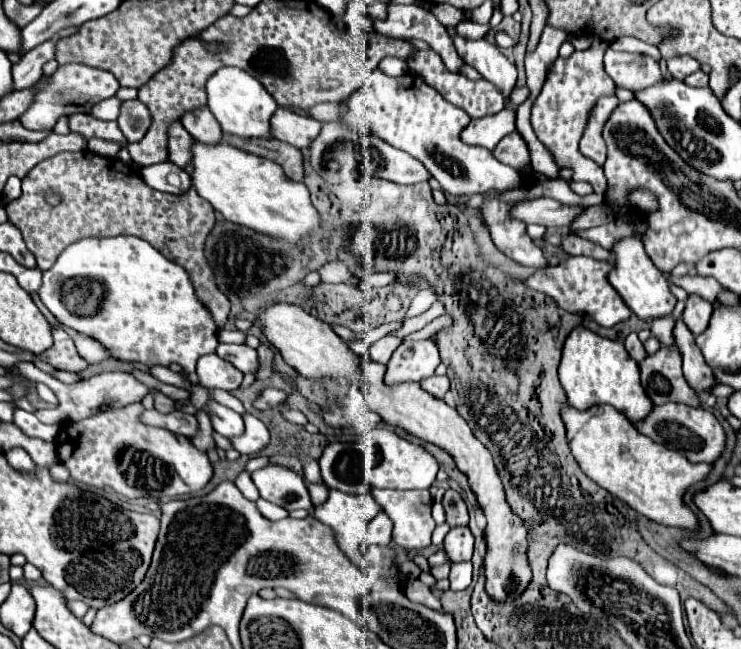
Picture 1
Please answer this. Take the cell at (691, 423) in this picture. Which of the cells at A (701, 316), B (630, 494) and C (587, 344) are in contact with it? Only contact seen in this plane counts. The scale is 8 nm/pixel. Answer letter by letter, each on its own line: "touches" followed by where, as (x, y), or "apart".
A: apart
B: touches (668, 447)
C: touches (645, 416)

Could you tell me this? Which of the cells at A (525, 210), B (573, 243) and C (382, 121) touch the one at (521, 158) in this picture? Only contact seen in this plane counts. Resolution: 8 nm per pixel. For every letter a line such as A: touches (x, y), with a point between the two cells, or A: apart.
A: apart
B: apart
C: touches (504, 162)

